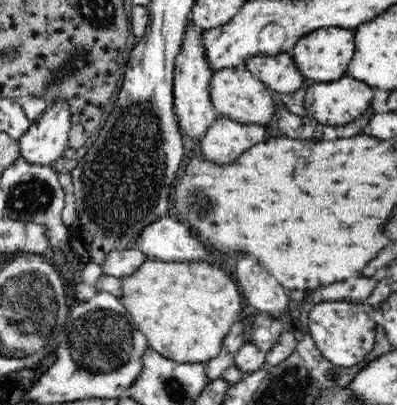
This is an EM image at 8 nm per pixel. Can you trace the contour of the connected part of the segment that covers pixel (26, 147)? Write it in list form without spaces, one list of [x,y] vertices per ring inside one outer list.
[[[66,98],[52,100],[47,111],[31,123],[31,128],[19,139],[20,156],[29,164],[54,165],[69,147],[71,107]]]

